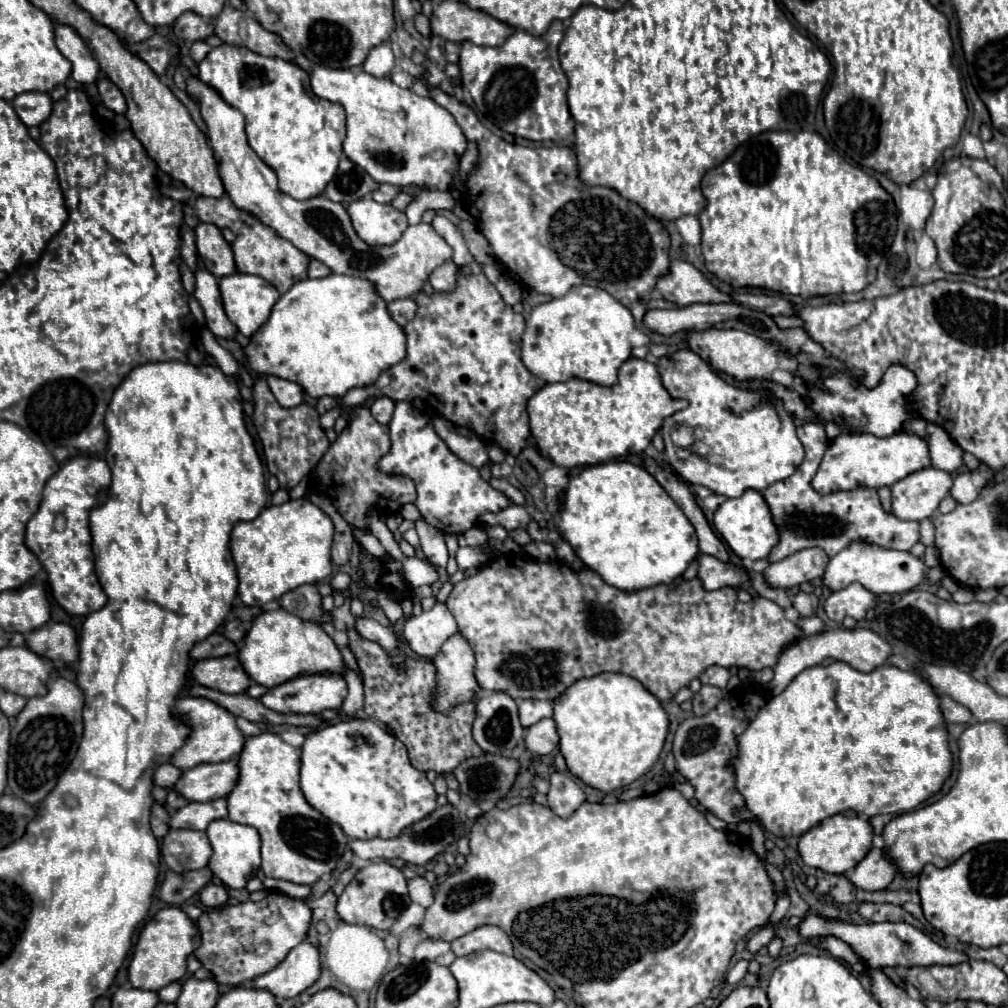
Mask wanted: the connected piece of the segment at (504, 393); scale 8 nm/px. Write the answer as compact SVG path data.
M460 275L452 291L434 291L426 295L418 291L412 297L418 305L416 317L404 325L404 335L408 339L406 357L386 369L372 385L354 387L341 398L342 407L362 405L368 397L390 397L392 401L412 401L420 397L428 401L440 415L444 415L454 425L470 427L484 443L496 443L506 453L518 455L530 435L526 403L544 385L536 375L532 375L520 359L520 339L526 329L524 317L516 315L510 305L506 305L496 291L496 287L480 275Z

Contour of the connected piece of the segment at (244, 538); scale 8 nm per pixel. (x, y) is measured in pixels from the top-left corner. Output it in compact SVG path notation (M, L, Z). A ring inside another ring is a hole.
M308 499L270 505L254 521L238 521L230 536L232 559L238 567L238 599L246 607L260 607L304 583L320 583L332 573L332 519Z

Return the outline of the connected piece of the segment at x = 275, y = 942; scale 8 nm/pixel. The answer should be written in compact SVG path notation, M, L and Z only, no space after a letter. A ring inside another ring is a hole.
M270 893L258 903L240 903L240 909L204 909L204 913L194 921L202 937L200 947L194 949L194 955L202 967L212 973L216 983L240 985L258 975L264 975L282 963L288 951L304 941L310 917L312 911L308 911L304 901L282 893ZM234 911L240 911L240 915Z

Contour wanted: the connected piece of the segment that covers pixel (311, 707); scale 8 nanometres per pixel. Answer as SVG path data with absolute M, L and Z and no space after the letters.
M312 673L312 675L298 675L282 685L268 689L260 701L272 711L278 713L298 713L298 715L314 715L324 709L338 709L346 699L346 681L340 673Z

